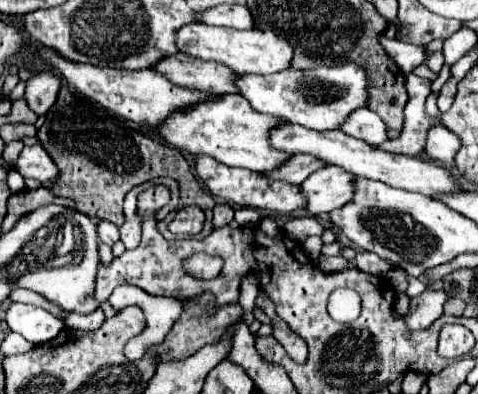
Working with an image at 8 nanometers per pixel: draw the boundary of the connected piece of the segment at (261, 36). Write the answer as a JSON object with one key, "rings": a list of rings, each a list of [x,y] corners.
{"rings":[[[201,22],[185,24],[175,32],[175,42],[179,52],[189,54],[201,60],[213,60],[225,64],[233,72],[239,74],[273,74],[289,68],[289,60],[293,58],[293,48],[289,42],[277,38],[269,30],[235,30],[235,28],[219,28],[205,26]]]}

